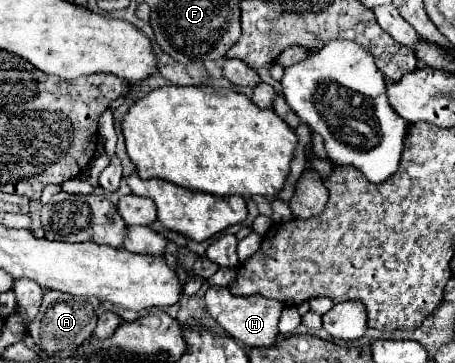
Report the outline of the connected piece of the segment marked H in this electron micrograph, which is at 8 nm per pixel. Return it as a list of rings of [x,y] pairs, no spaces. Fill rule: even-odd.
[[[209,287],[205,293],[207,313],[239,343],[249,347],[271,347],[279,335],[279,315],[283,311],[281,303],[275,299],[265,299],[263,295],[253,297],[237,297],[231,295],[227,287]]]

